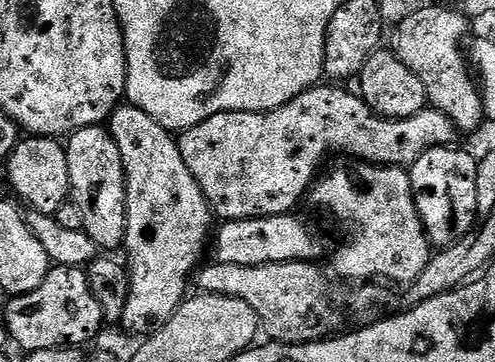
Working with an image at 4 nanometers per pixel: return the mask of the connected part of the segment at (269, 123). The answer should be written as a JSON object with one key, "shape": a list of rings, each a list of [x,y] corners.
{"shape":[[[326,84],[313,86],[305,92],[301,92],[301,96],[297,96],[289,104],[285,104],[276,110],[267,110],[266,112],[225,112],[217,116],[209,116],[209,120],[205,120],[193,128],[182,131],[182,133],[178,135],[177,141],[181,156],[193,176],[193,180],[197,180],[197,184],[201,188],[205,200],[211,205],[212,215],[214,215],[216,219],[232,222],[233,220],[245,220],[246,218],[268,218],[269,216],[277,216],[278,214],[292,213],[292,211],[296,209],[294,206],[297,205],[302,198],[304,201],[304,199],[308,197],[311,187],[315,185],[317,179],[320,177],[321,171],[324,169],[323,161],[325,161],[330,154],[348,154],[346,156],[348,159],[370,162],[373,166],[402,166],[409,168],[414,162],[421,160],[421,156],[425,156],[425,152],[429,152],[429,148],[450,146],[456,141],[457,131],[453,120],[449,120],[449,116],[445,116],[437,109],[428,108],[417,112],[417,116],[409,116],[408,118],[383,118],[380,114],[372,112],[369,104],[365,104],[358,93],[352,92],[352,94],[350,94],[349,91],[343,90],[347,88],[340,88],[335,84],[327,85],[331,86],[326,86]]]}

